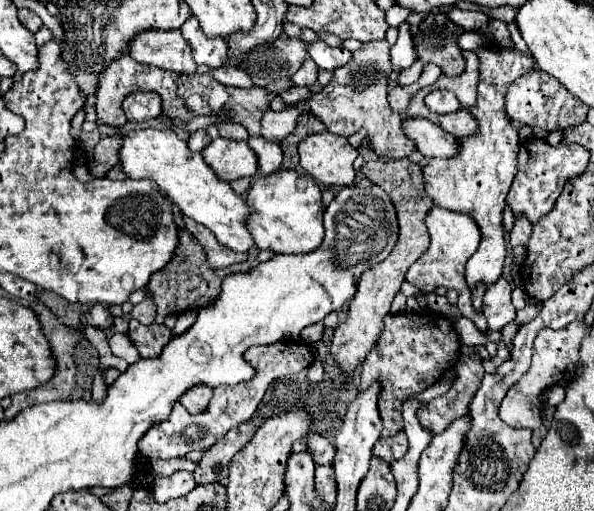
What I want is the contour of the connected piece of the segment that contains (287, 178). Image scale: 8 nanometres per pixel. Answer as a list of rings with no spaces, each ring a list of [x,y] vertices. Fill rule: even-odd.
[[[277,170],[267,176],[257,176],[253,180],[251,190],[247,192],[247,206],[253,210],[245,224],[251,232],[255,244],[259,250],[267,248],[275,254],[287,252],[287,254],[305,254],[309,250],[315,250],[323,242],[323,204],[321,204],[321,190],[315,184],[315,180],[309,174],[297,172],[297,170]]]

